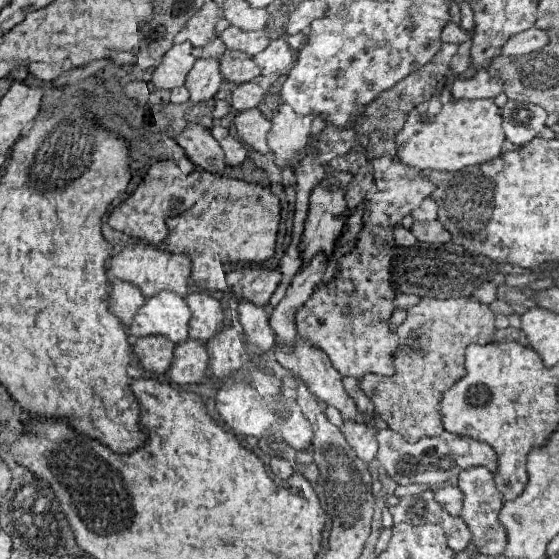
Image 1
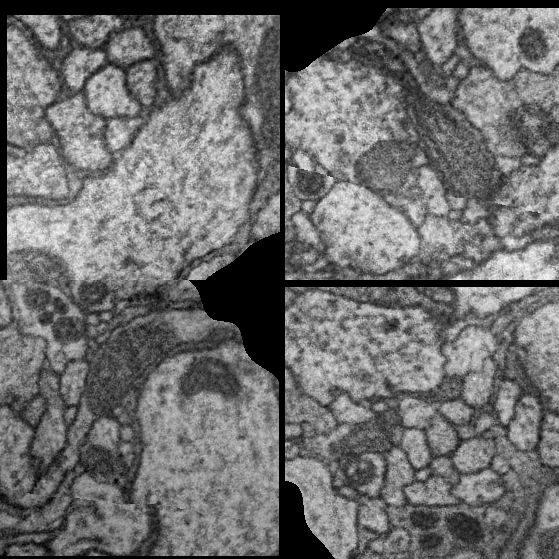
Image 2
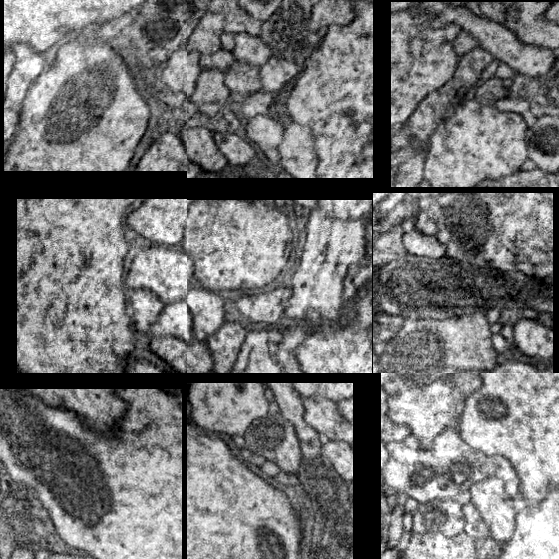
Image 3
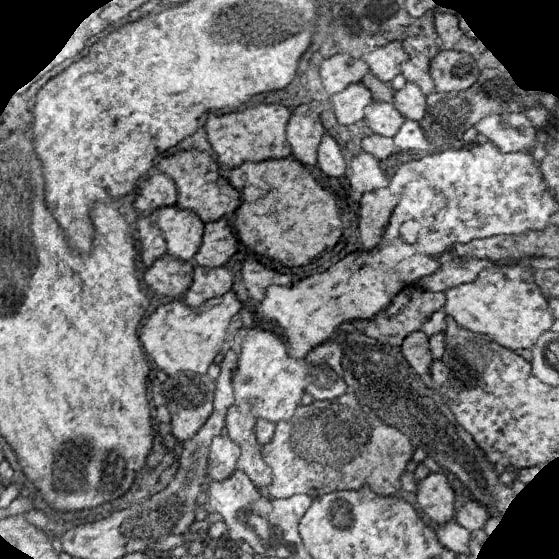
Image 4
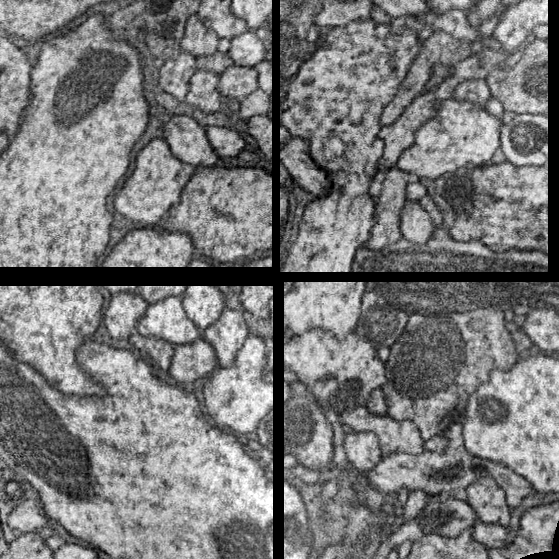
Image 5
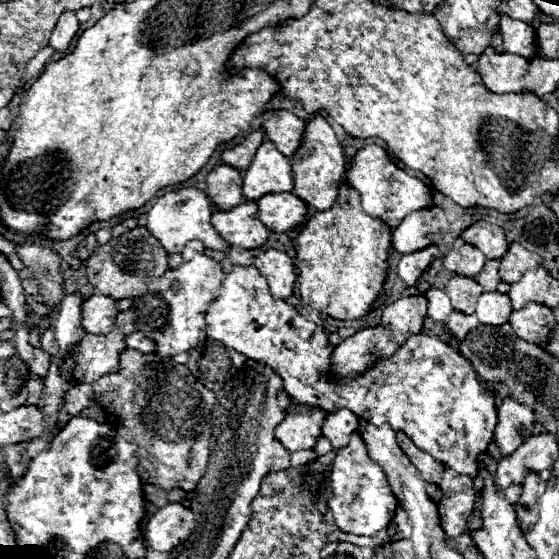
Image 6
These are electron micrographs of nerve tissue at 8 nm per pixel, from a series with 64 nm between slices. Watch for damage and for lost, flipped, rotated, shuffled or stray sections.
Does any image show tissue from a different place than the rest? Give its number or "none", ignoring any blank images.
none

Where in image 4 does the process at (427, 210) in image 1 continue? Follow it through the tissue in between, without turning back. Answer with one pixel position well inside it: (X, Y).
(436, 343)

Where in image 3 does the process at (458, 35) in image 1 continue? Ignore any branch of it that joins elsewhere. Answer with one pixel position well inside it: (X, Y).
(465, 43)

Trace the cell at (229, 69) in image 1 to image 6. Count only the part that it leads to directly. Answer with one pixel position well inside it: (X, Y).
(463, 293)

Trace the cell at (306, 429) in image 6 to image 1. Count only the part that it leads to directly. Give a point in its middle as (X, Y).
(431, 233)

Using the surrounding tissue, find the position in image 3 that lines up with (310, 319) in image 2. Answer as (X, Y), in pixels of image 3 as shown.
(434, 51)

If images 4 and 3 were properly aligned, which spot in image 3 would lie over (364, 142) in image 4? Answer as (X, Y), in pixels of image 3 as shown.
(246, 113)

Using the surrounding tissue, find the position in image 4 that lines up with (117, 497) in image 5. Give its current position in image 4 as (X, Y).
(21, 326)

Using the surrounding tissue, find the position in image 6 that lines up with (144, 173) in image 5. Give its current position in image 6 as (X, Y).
(401, 179)

